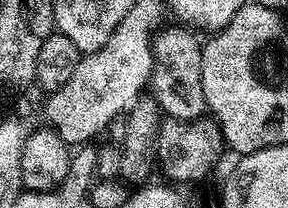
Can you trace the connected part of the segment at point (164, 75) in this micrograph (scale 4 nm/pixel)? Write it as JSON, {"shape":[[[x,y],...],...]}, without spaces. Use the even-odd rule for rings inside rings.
{"shape":[[[171,29],[167,33],[162,32],[156,42],[156,63],[153,66],[151,97],[157,102],[160,112],[168,120],[196,123],[202,120],[207,113],[203,95],[201,45],[197,43],[189,45],[189,37],[184,33],[186,30],[181,29]]]}

